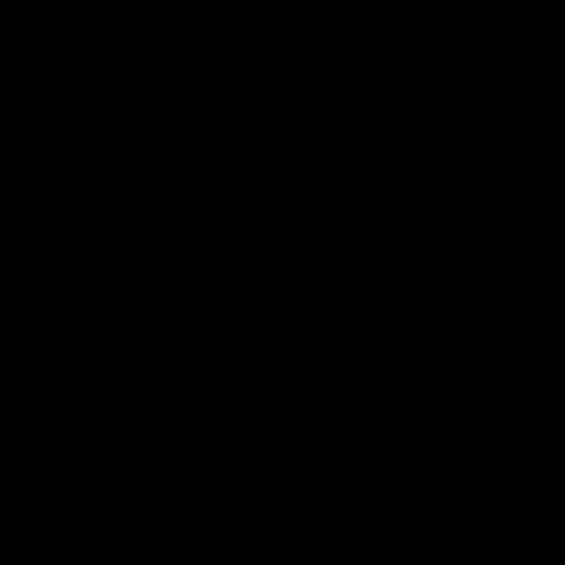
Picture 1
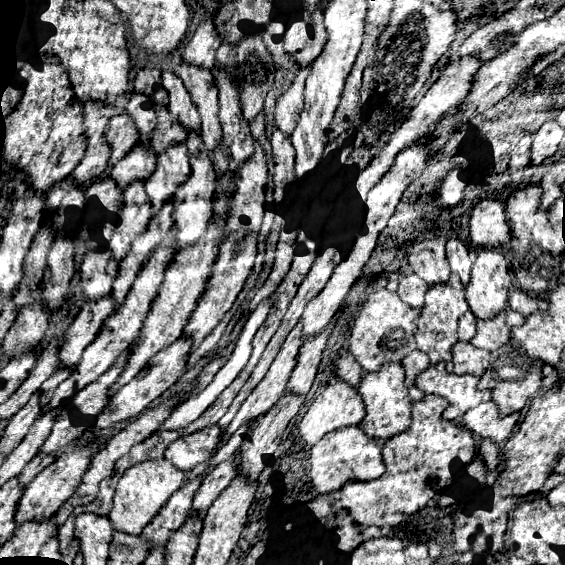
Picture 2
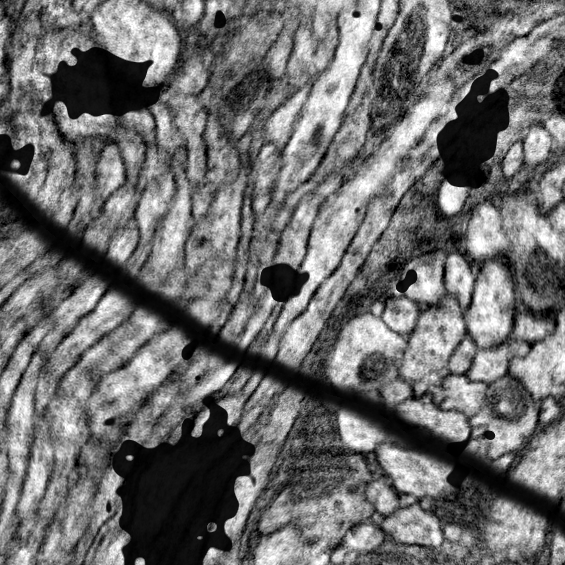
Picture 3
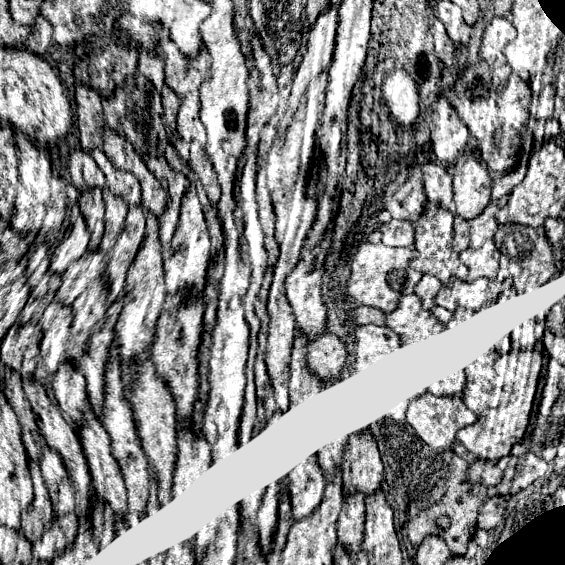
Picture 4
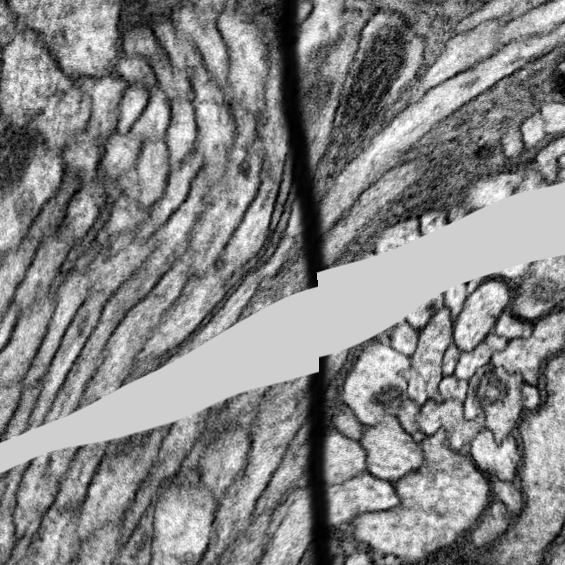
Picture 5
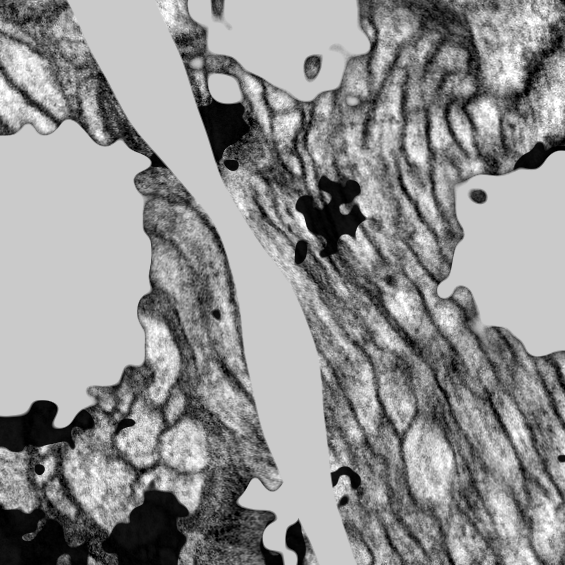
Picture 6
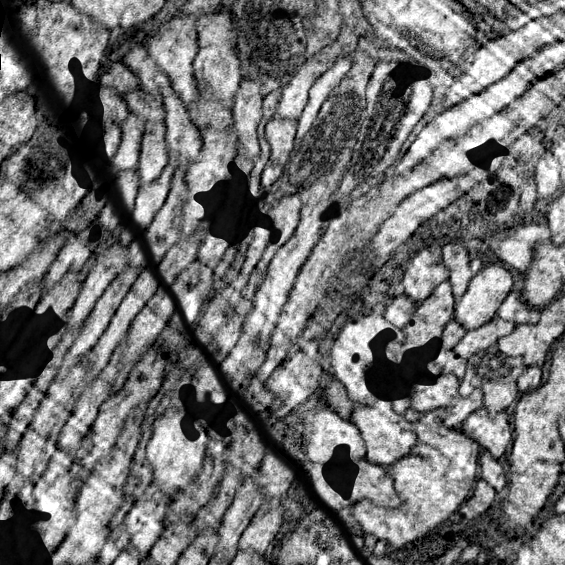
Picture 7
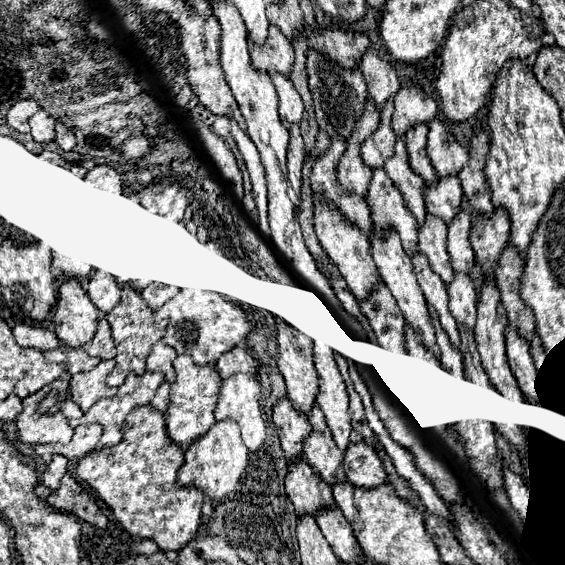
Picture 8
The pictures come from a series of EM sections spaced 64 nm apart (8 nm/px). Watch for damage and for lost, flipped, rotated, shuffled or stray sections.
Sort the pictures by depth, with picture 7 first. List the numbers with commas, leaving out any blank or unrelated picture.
7, 6, 5, 2, 3, 4, 8

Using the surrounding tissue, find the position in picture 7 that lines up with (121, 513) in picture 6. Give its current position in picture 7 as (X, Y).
(408, 508)

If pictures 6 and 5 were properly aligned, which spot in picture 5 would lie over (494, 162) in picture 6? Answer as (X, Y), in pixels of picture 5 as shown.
(100, 134)

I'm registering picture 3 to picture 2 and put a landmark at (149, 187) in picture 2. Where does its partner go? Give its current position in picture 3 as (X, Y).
(138, 211)

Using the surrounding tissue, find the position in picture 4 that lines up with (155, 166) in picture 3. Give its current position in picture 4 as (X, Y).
(114, 203)

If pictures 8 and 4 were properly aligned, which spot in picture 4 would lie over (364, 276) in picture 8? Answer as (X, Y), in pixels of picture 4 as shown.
(179, 303)

